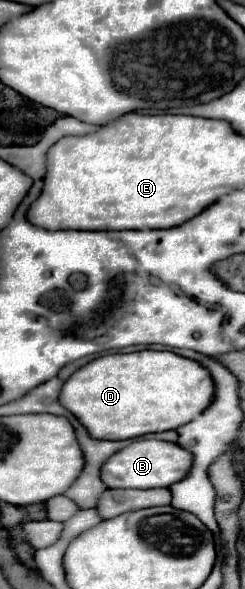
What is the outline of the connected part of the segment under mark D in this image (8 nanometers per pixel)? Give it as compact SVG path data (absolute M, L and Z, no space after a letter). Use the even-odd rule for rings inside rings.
M142 350L134 354L106 354L78 368L64 382L64 388L60 390L60 404L64 404L64 408L68 408L74 416L78 416L78 420L84 424L84 428L88 428L88 434L92 438L130 440L152 432L176 430L178 426L198 416L204 408L208 408L212 396L214 396L212 378L204 366L196 364L194 360L182 358L174 352Z

